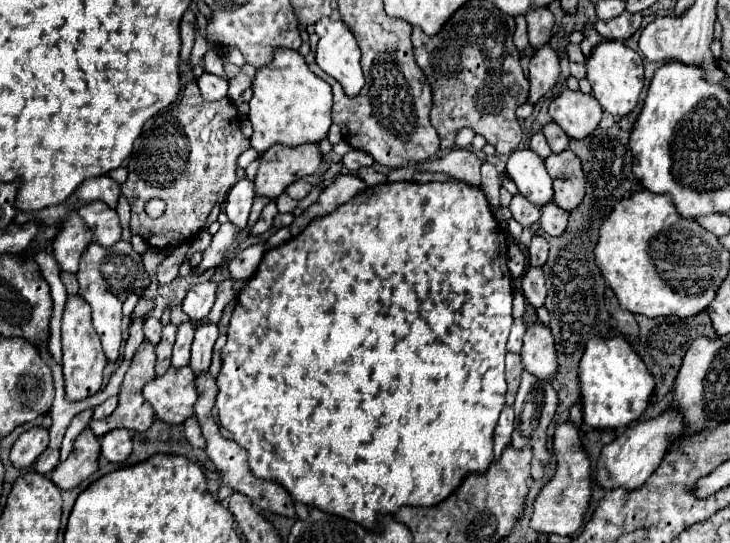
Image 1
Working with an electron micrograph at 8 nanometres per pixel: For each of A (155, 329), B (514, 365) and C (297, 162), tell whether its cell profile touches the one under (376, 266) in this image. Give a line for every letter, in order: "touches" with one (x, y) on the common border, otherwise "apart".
A: apart
B: touches (505, 379)
C: apart

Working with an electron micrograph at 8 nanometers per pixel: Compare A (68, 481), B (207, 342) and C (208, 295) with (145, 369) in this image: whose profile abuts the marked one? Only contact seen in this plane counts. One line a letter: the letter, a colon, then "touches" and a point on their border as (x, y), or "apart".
A: touches (93, 432)
B: apart
C: apart

